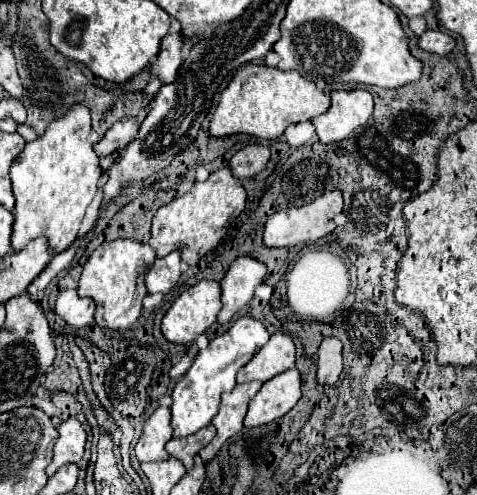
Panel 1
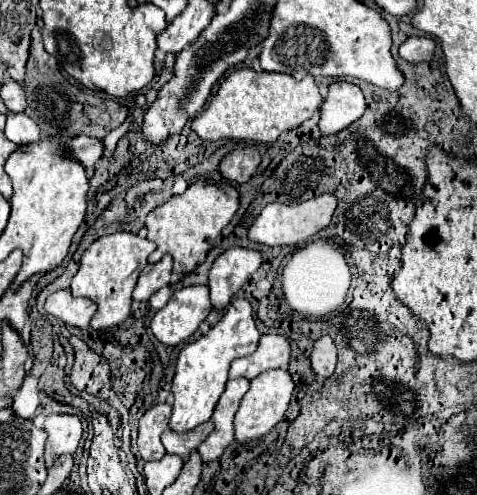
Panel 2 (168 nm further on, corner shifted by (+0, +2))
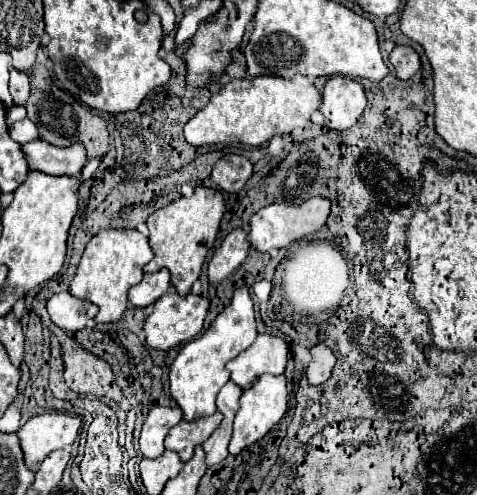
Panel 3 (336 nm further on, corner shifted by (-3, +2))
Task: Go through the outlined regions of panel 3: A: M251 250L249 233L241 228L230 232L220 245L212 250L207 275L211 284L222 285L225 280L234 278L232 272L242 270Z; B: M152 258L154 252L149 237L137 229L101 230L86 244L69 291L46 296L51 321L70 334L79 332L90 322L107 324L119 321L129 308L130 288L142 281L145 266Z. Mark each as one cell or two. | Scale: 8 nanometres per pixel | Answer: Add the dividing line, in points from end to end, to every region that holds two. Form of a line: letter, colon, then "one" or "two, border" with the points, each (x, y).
A: one
B: two, border (69, 290), (75, 297), (86, 299), (98, 308), (92, 321)

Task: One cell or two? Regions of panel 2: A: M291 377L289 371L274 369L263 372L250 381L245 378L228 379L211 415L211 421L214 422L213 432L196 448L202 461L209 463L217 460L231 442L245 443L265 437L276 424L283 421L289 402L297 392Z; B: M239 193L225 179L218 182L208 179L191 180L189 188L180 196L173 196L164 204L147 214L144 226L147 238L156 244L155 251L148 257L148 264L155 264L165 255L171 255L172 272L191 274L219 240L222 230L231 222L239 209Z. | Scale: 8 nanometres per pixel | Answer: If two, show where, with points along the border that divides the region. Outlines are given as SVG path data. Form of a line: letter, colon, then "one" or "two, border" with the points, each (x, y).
A: two, border (250, 381), (233, 417), (234, 440)
B: one

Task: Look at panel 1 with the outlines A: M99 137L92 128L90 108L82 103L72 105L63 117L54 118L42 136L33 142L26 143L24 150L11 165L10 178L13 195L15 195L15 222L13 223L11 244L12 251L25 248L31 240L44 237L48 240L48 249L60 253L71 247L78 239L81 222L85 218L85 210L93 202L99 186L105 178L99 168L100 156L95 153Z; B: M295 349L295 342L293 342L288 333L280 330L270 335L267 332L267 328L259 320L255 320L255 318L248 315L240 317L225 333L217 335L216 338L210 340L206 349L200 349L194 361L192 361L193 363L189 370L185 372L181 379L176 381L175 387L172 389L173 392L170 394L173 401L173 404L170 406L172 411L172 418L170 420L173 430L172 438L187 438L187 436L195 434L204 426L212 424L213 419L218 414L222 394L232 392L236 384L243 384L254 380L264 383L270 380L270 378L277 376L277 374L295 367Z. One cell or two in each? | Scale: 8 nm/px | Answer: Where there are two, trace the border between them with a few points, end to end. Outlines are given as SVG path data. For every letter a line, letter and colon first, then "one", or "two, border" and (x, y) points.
A: one
B: two, border (270, 335), (268, 340), (237, 372), (235, 379), (238, 383)

